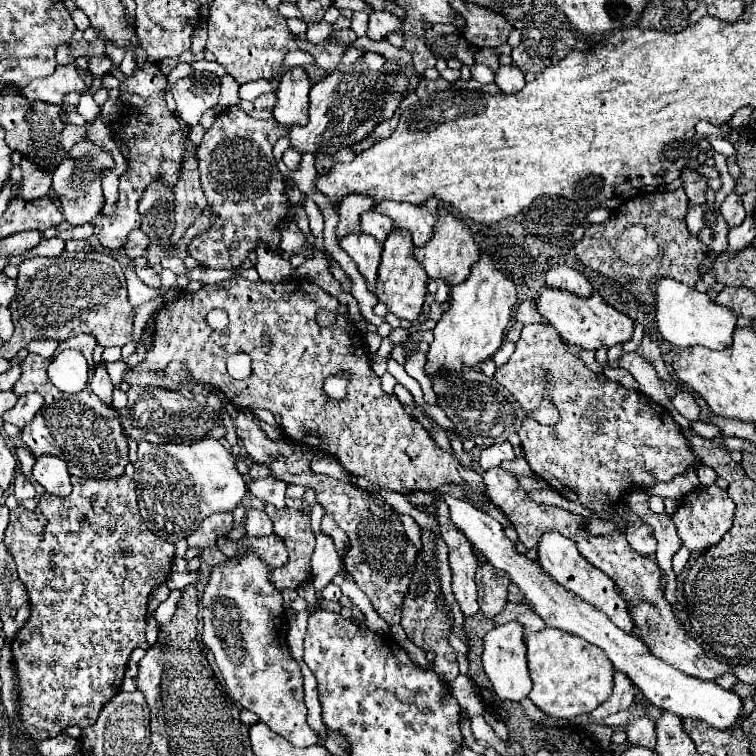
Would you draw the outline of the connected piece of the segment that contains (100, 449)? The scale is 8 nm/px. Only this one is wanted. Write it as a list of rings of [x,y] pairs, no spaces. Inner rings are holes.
[[[29,353],[22,362],[22,374],[14,384],[12,392],[16,396],[24,396],[28,392],[38,392],[44,396],[44,406],[36,412],[34,420],[22,430],[22,440],[30,448],[30,452],[38,458],[44,454],[54,454],[64,458],[68,464],[68,472],[74,476],[88,478],[116,478],[124,474],[128,460],[128,442],[120,426],[118,412],[100,402],[100,398],[92,392],[89,385],[79,394],[66,394],[58,388],[52,388],[46,369],[50,358],[42,358],[38,354]],[[90,446],[90,452],[86,448]]]

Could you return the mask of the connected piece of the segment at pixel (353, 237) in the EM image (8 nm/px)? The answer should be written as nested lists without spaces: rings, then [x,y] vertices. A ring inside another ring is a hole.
[[[352,232],[352,234],[346,234],[344,238],[340,238],[340,248],[344,248],[352,256],[352,260],[358,264],[360,274],[366,278],[368,290],[374,292],[382,244],[366,232]]]

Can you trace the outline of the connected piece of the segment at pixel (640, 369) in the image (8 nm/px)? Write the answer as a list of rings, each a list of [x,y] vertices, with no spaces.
[[[626,352],[626,354],[620,356],[618,366],[626,368],[636,378],[636,382],[640,386],[640,392],[648,394],[654,402],[662,404],[664,408],[670,406],[670,396],[668,396],[668,392],[664,388],[664,382],[658,378],[654,366],[650,362],[646,362],[642,354]]]

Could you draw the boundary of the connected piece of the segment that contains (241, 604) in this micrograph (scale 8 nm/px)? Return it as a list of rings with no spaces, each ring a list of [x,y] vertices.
[[[240,548],[238,556],[224,560],[214,566],[208,578],[208,584],[202,592],[200,608],[202,608],[202,640],[214,652],[216,664],[226,680],[230,696],[242,708],[254,712],[260,722],[272,728],[276,734],[284,736],[290,744],[306,748],[318,742],[318,734],[306,724],[306,706],[304,706],[304,688],[300,664],[292,658],[286,634],[288,634],[288,618],[284,612],[282,594],[276,590],[272,582],[272,566],[264,562],[254,550]]]

